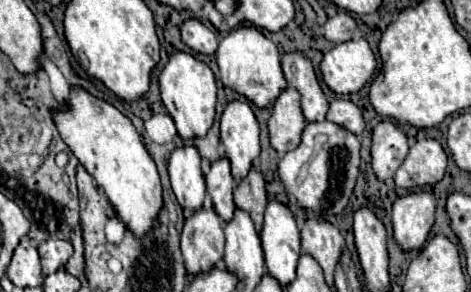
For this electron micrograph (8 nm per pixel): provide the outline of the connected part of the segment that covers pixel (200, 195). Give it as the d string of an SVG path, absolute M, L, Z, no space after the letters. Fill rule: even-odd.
M194 146L176 148L170 154L170 182L178 204L186 212L198 212L204 206L206 186L200 168L200 154Z

